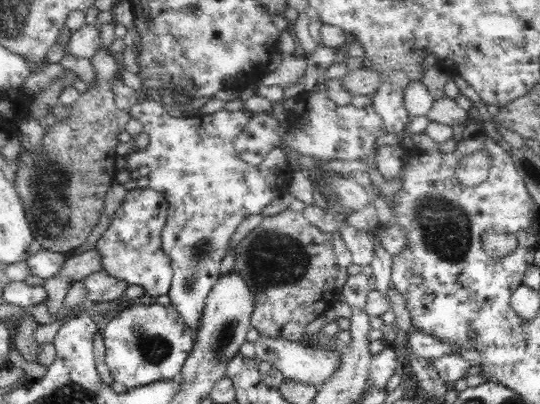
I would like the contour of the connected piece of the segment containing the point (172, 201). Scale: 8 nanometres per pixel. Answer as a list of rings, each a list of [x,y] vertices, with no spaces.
[[[157,101],[138,102],[130,108],[130,113],[131,118],[142,123],[142,130],[149,135],[149,144],[145,150],[134,150],[127,156],[125,169],[132,172],[140,166],[149,166],[148,186],[159,192],[168,203],[167,222],[161,236],[161,248],[169,257],[173,271],[167,295],[170,304],[179,312],[195,339],[207,297],[221,274],[221,262],[227,256],[231,236],[247,216],[261,213],[275,198],[281,196],[285,189],[283,168],[286,156],[280,147],[275,146],[258,165],[247,164],[239,158],[237,150],[234,149],[234,140],[250,121],[250,112],[245,109],[235,111],[222,109],[209,114],[209,132],[205,130],[201,117],[173,117]]]

